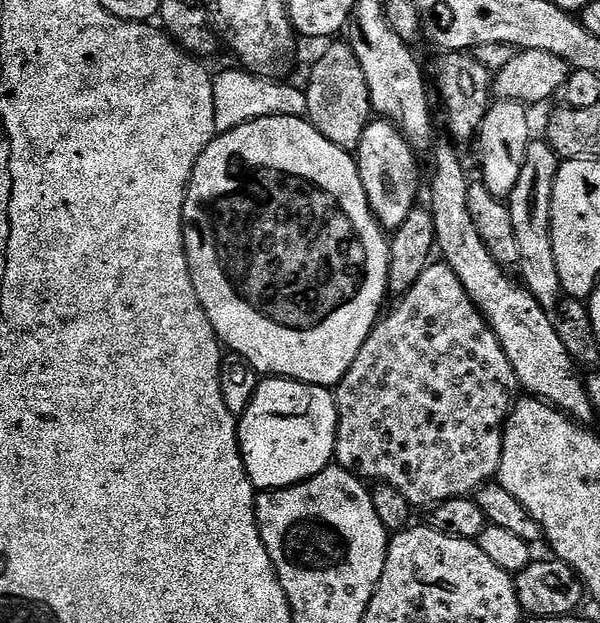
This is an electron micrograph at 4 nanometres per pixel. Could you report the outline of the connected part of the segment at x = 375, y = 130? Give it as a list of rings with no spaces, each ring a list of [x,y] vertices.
[[[384,118],[374,119],[365,127],[363,138],[355,149],[357,169],[361,174],[361,181],[369,198],[369,204],[373,207],[373,215],[376,216],[378,223],[387,230],[396,230],[400,224],[407,222],[407,214],[411,214],[411,210],[418,207],[417,187],[421,184],[421,172],[417,169],[417,156],[418,153],[409,144],[409,140],[400,127]]]

